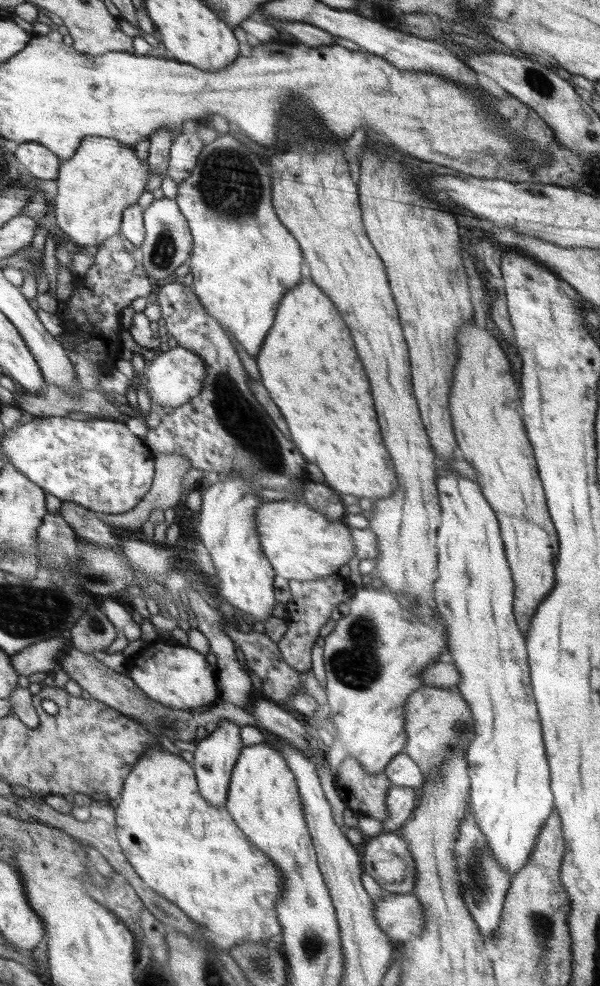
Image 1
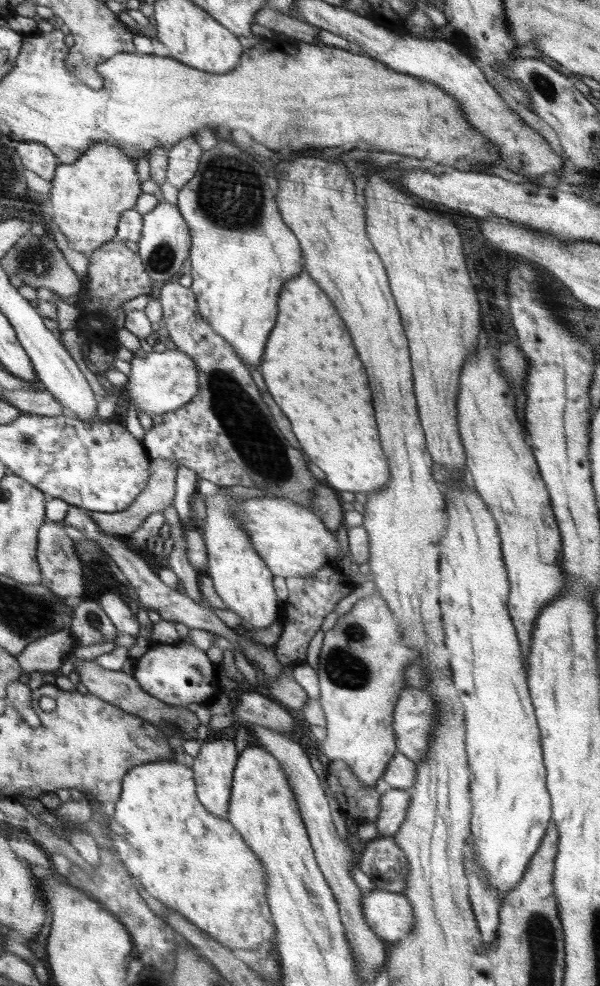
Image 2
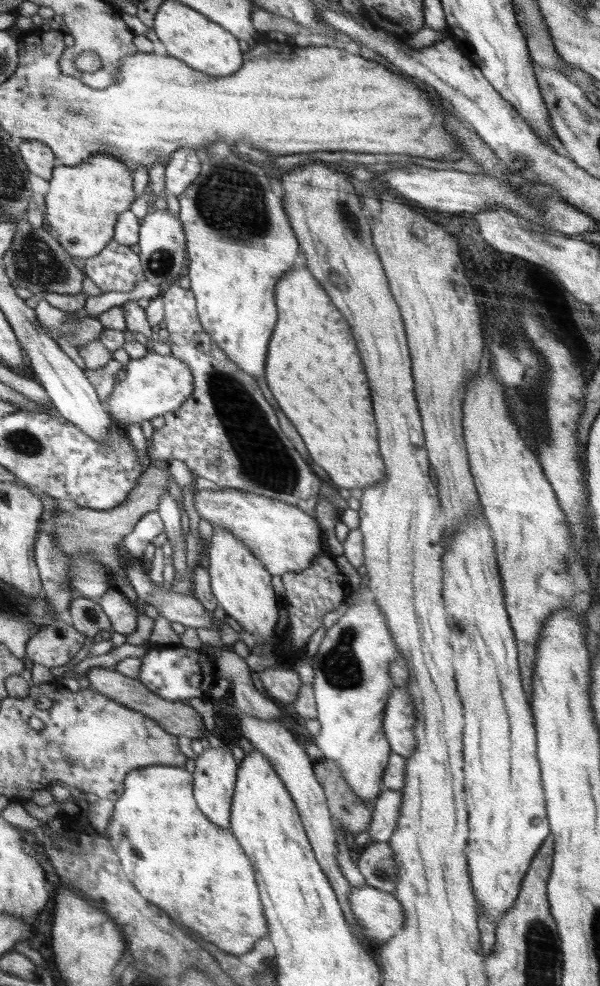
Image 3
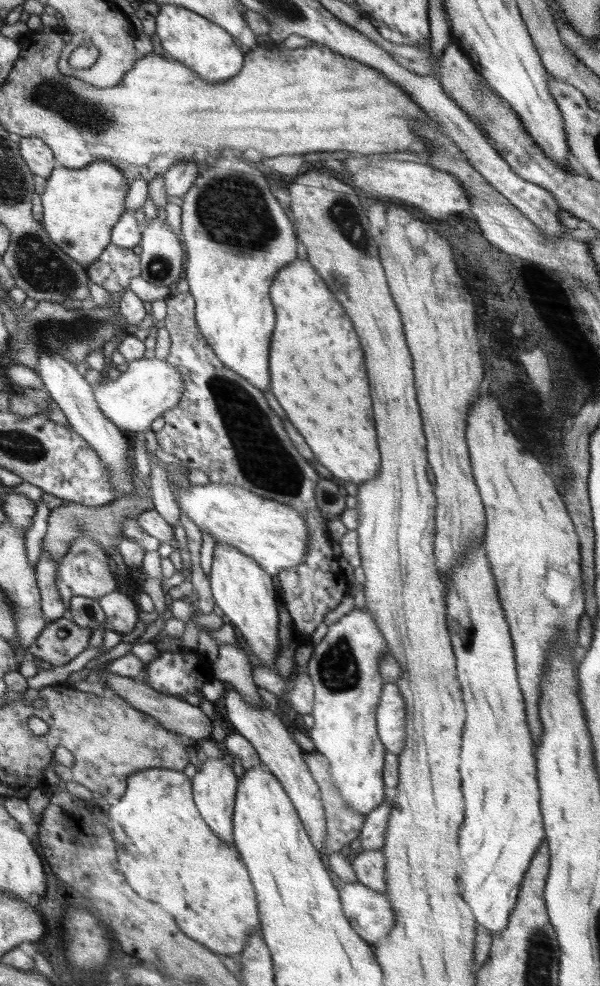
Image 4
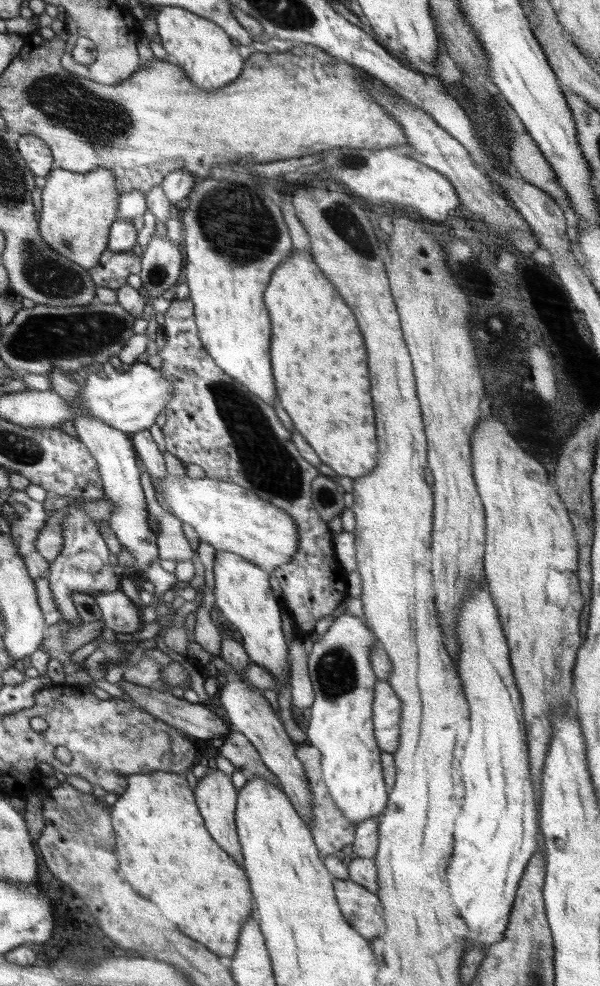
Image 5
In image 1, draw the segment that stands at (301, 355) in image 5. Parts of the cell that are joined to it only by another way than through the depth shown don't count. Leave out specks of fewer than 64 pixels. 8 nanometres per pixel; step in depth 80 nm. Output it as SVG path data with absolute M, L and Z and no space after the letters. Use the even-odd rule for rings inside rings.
M307 277L283 296L280 316L275 316L276 328L268 332L268 344L264 344L264 352L259 352L255 358L263 381L261 384L270 392L270 398L286 418L296 448L322 470L321 476L324 476L330 488L342 496L352 494L358 498L382 500L395 494L399 488L395 464L382 442L374 402L370 396L370 384L350 338L350 330L322 290Z

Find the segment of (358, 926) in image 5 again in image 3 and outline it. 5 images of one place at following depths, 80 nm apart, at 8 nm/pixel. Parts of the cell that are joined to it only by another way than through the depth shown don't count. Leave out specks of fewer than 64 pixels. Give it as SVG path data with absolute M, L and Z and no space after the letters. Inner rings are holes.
M368 884L352 887L351 909L360 930L377 943L384 943L404 928L405 910L399 898Z

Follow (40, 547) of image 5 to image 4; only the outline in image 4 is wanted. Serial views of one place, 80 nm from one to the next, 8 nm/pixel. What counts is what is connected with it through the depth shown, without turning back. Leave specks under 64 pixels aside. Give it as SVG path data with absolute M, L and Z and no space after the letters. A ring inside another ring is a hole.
M135 478L136 489L135 495L129 497L118 497L110 504L104 506L84 506L76 502L70 502L67 506L61 505L50 511L48 515L47 531L42 541L43 551L46 551L53 559L60 559L68 554L71 544L81 534L91 536L106 553L107 558L111 558L113 550L117 548L117 543L123 534L123 522L131 518L137 518L144 511L154 509L151 478Z

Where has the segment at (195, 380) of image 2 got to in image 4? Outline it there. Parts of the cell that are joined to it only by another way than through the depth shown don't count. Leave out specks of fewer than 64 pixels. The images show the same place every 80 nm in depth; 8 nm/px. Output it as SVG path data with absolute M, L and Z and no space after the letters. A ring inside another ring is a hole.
M143 357L129 362L126 372L113 374L108 382L92 388L104 416L132 434L150 429L158 416L163 416L174 408L183 396L184 384L180 372L172 368L167 360Z

